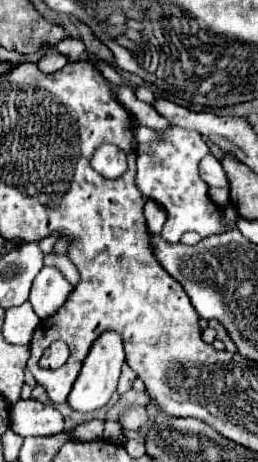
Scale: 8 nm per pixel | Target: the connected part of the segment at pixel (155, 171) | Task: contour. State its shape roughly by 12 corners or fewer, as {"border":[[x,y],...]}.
{"border":[[194,131],[138,145],[136,183],[168,213],[162,237],[226,231]]}

